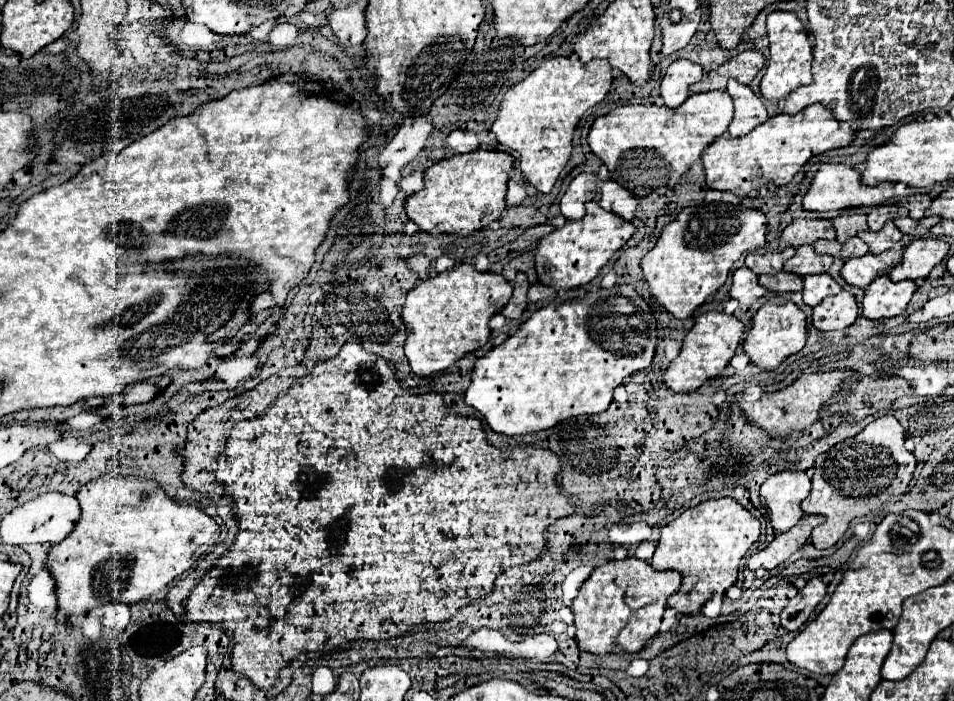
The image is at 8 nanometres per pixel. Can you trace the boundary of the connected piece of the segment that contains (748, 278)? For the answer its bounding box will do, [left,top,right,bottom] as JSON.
[729,267,769,305]

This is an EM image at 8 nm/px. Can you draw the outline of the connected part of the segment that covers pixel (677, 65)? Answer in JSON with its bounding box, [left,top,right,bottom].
[661,59,703,107]

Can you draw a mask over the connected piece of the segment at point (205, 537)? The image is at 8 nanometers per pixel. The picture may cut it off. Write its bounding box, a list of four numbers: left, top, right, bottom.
[47,475,219,617]

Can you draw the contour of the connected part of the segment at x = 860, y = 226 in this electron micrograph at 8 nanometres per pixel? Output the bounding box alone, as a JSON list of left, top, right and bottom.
[833,213,867,243]

